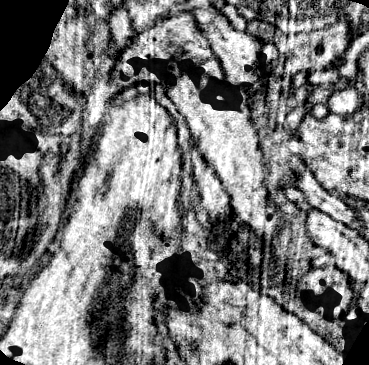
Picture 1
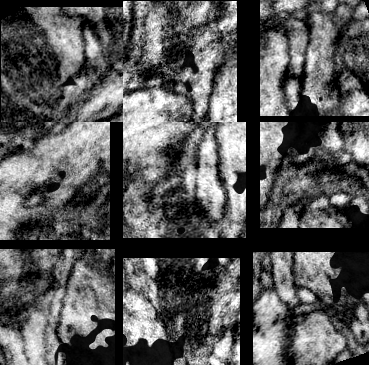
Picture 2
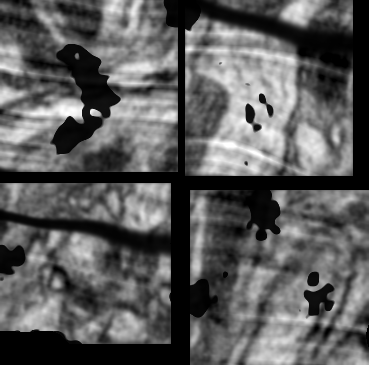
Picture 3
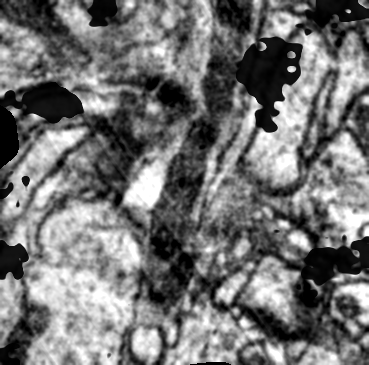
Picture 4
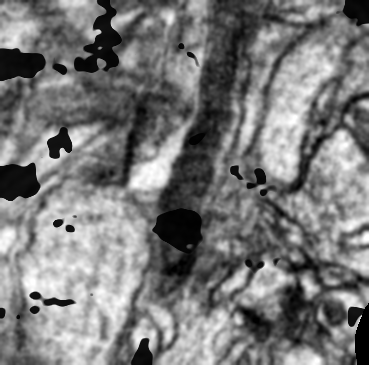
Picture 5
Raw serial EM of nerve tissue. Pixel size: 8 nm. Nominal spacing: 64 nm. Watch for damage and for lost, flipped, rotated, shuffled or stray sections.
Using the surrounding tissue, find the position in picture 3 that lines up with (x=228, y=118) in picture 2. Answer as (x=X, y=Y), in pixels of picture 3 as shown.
(x=260, y=362)

